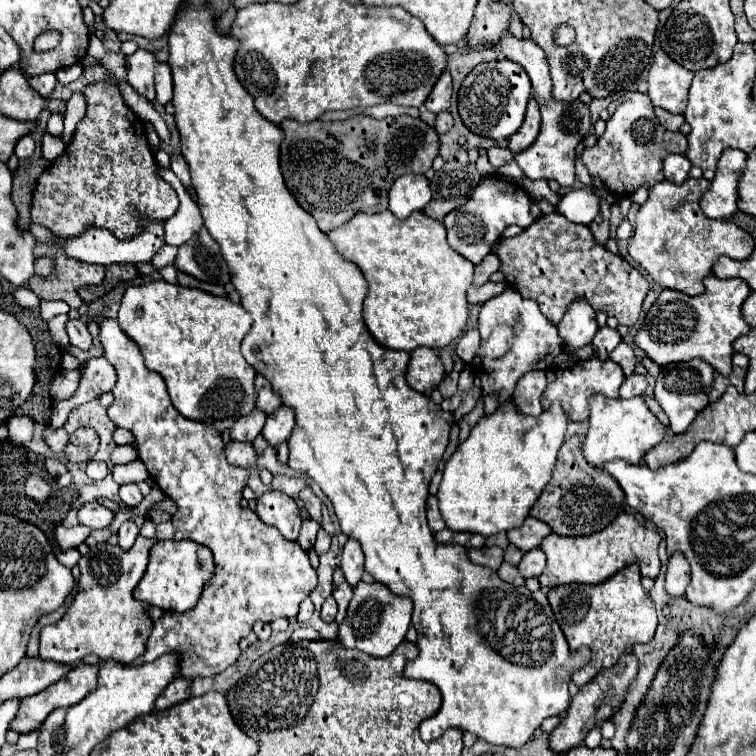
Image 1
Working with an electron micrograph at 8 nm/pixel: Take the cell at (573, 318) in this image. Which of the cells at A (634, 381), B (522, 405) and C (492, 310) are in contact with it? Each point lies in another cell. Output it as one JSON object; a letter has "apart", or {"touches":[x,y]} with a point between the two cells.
{"A":"apart","B":"apart","C":{"touches":[560,335]}}

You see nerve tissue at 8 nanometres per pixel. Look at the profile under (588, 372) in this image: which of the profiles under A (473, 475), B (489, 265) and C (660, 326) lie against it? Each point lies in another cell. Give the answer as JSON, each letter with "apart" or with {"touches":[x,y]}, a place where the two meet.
{"A":{"touches":[563,409]},"B":"apart","C":"apart"}

